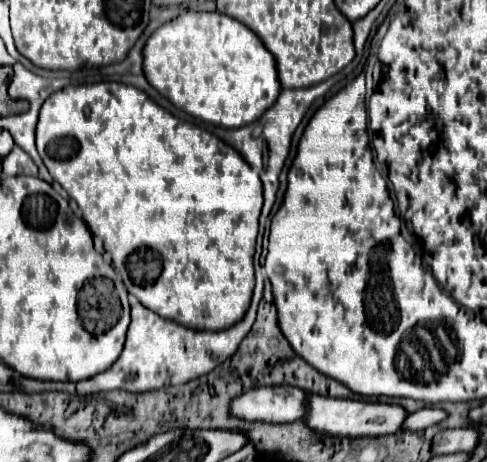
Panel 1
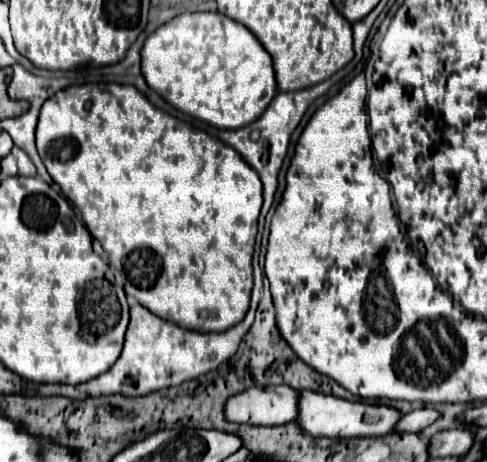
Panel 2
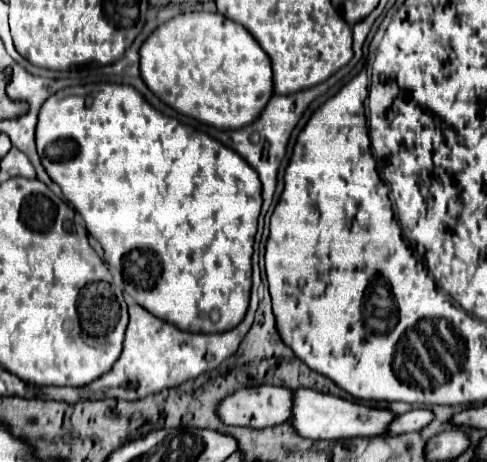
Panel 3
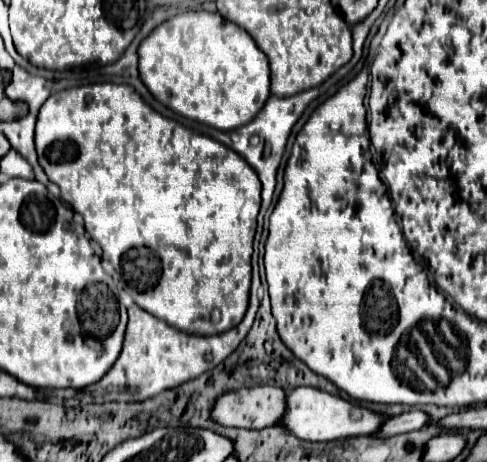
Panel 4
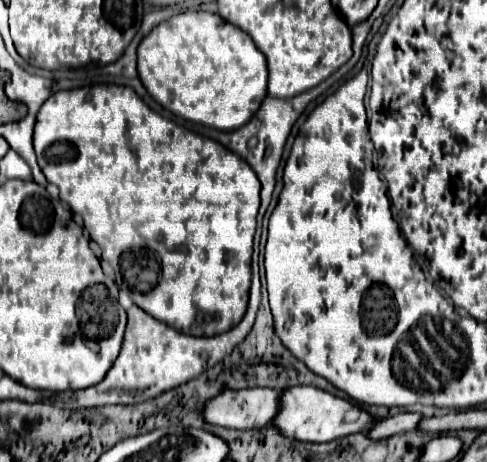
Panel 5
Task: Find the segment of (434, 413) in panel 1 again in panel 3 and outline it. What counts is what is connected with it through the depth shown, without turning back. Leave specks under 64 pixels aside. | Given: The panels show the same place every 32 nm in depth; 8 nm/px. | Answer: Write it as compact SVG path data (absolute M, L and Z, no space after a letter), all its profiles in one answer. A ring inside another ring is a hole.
M416 408L416 410L410 410L410 412L398 416L398 418L390 424L388 434L418 432L418 430L426 428L432 420L434 420L434 412L432 412L432 410L428 410L428 408Z

